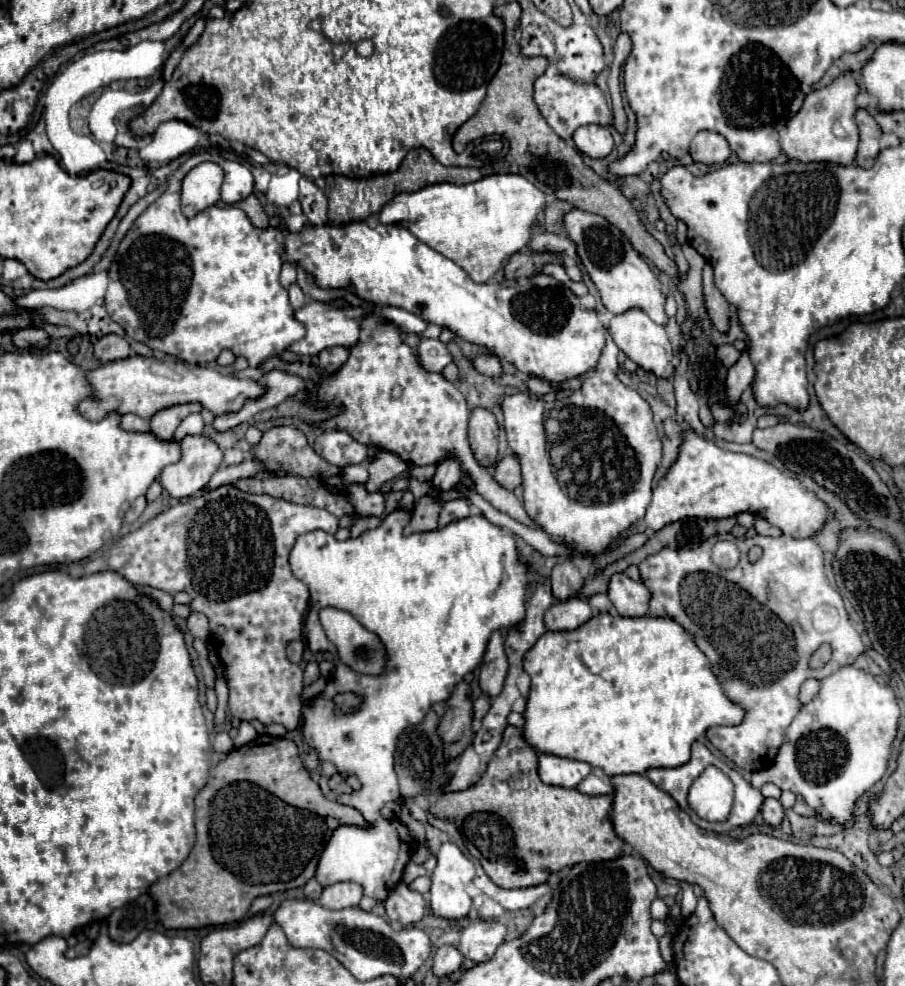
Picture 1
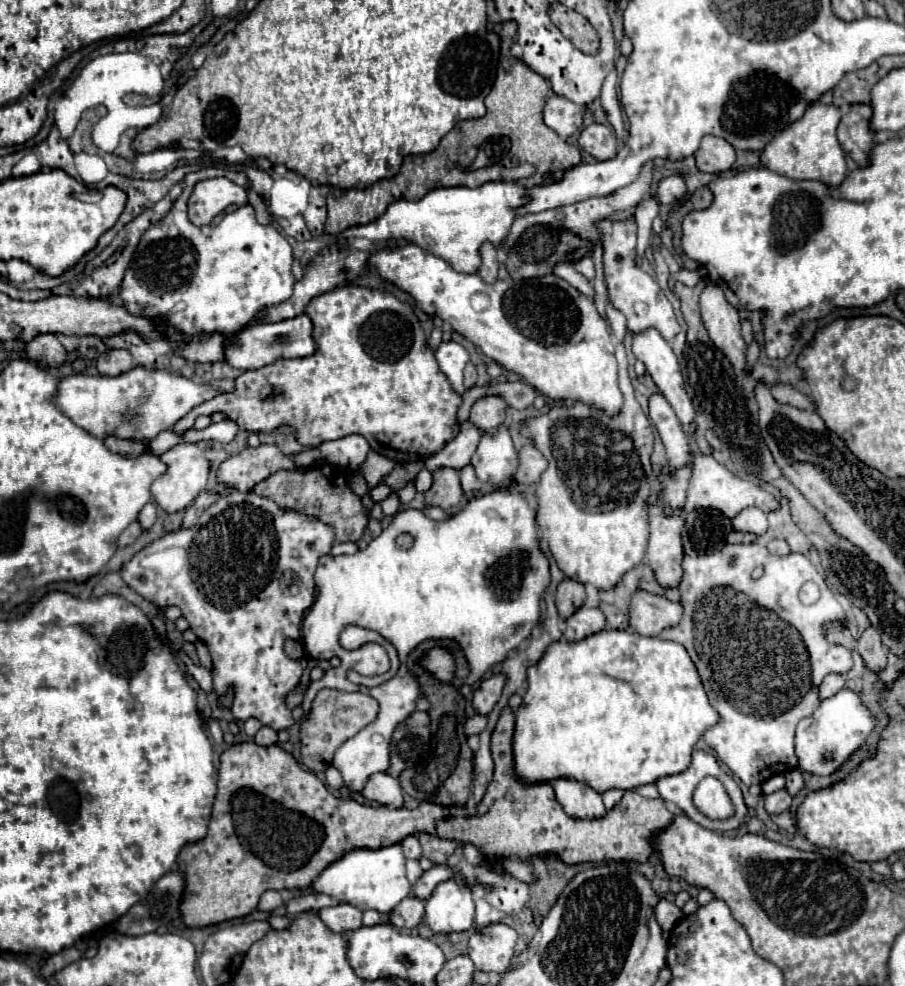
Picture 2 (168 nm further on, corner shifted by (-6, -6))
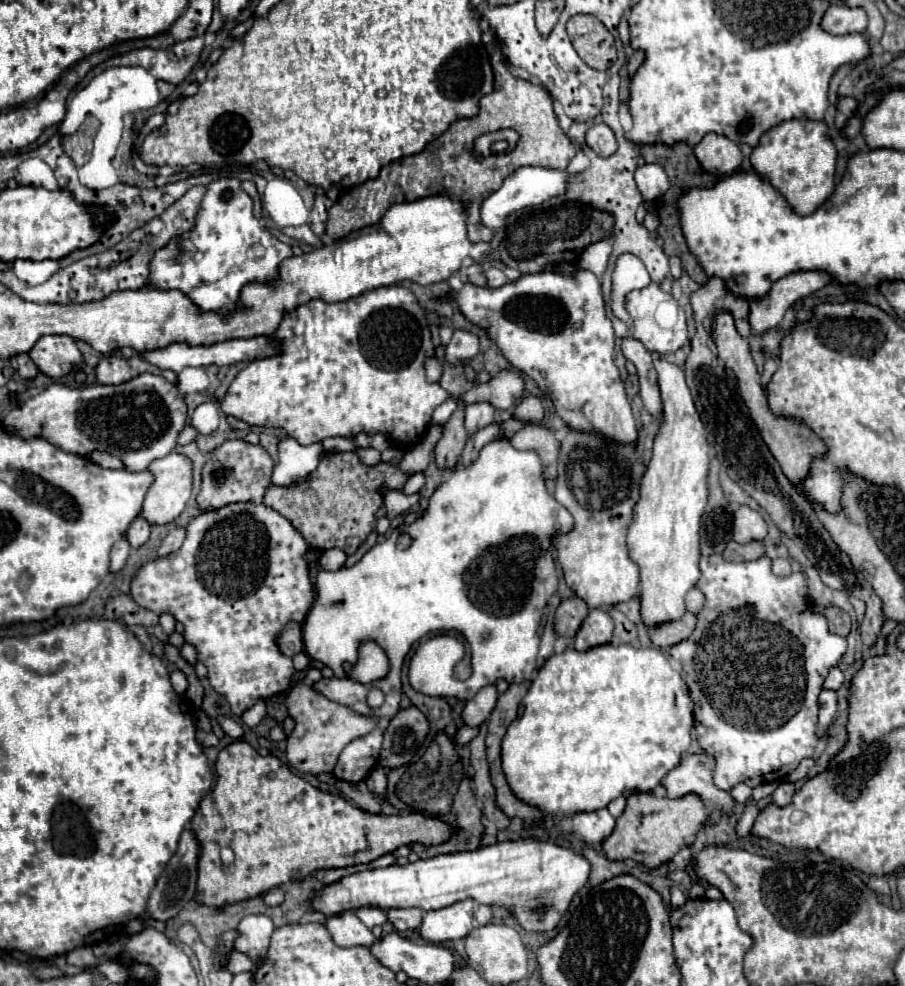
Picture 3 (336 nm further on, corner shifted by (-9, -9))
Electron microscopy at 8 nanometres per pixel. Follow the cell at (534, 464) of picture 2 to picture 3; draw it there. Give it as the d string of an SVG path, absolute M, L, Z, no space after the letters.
M527 426L511 438L511 444L517 450L533 450L539 454L545 480L557 476L559 440L557 440L555 432L549 432L543 426Z

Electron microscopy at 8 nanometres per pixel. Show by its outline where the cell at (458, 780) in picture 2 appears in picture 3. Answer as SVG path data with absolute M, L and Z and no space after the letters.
M463 778L459 792L453 800L451 812L443 816L443 820L451 826L455 826L457 834L451 836L445 844L439 846L423 846L423 844L413 844L413 852L419 854L419 858L433 858L439 854L455 854L455 852L465 852L465 850L477 850L479 840L483 834L483 824L481 824L481 810L477 806L475 794L471 790L471 780Z

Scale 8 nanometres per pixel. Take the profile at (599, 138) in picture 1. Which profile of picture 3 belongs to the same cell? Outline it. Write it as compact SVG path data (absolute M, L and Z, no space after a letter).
M595 122L587 134L585 134L585 142L587 146L597 152L599 156L611 156L615 150L617 150L617 140L615 140L615 134L613 130L603 124L603 122Z

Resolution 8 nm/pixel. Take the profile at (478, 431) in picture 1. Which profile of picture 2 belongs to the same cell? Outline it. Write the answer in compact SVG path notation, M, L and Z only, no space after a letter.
M488 395L478 399L472 405L470 411L470 421L480 429L480 431L490 431L494 433L500 423L504 423L504 411L506 411L506 401L500 395Z

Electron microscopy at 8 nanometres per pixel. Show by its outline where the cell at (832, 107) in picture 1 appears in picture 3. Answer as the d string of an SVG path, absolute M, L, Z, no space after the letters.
M789 120L771 128L751 154L751 164L759 176L765 176L787 200L795 212L815 212L835 192L837 150L823 120Z

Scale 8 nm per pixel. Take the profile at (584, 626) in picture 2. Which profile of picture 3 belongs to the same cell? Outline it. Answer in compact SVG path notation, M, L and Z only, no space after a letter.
M593 608L573 638L575 650L585 650L585 648L593 648L597 644L607 644L607 642L611 642L611 634L613 634L611 616L601 608Z

